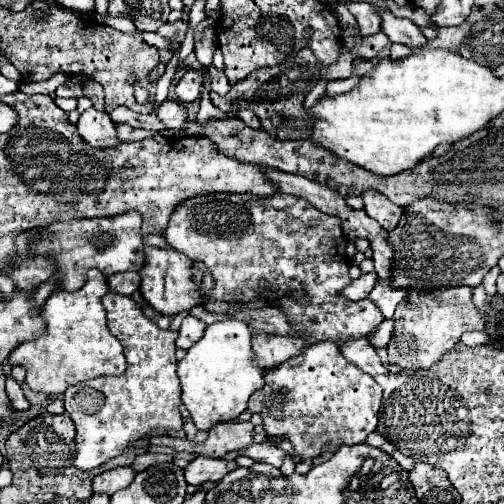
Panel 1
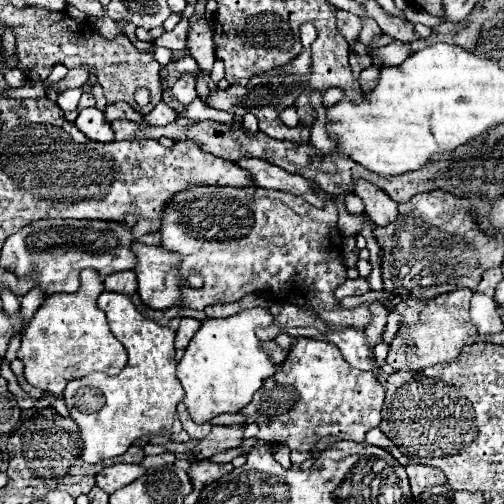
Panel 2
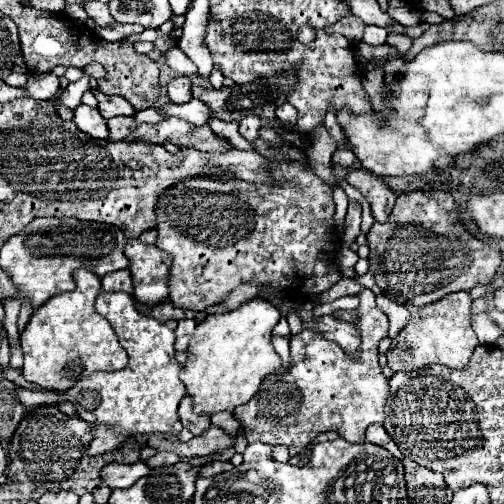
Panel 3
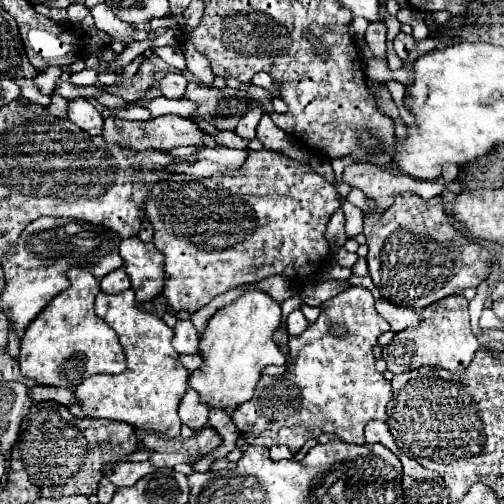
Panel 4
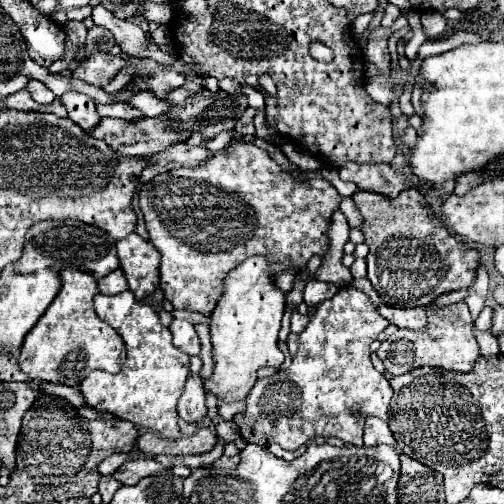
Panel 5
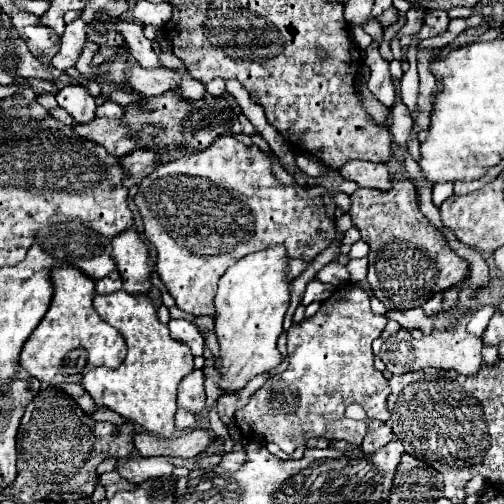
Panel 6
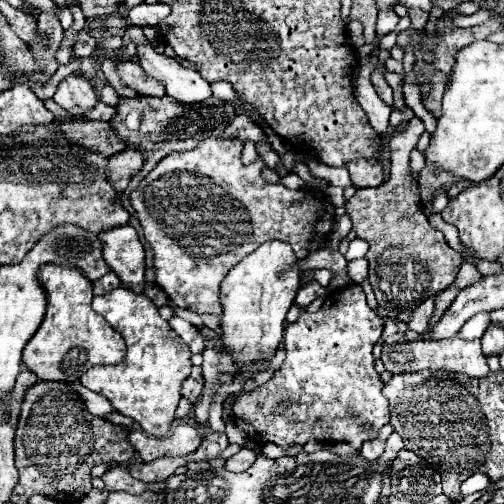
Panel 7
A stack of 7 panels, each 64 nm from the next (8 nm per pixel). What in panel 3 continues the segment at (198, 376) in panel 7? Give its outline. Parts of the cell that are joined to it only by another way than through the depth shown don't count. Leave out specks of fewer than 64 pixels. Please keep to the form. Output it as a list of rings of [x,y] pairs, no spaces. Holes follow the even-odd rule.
[[[184,396],[182,402],[180,402],[180,408],[178,408],[178,414],[180,414],[180,420],[182,424],[194,434],[202,434],[208,426],[210,426],[210,418],[208,416],[200,416],[200,414],[194,414],[192,412],[192,396]]]

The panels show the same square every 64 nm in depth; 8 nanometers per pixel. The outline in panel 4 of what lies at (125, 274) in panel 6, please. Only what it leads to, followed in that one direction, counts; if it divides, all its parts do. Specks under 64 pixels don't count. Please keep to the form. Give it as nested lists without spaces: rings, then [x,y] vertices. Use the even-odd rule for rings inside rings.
[[[138,236],[126,238],[120,242],[120,256],[138,302],[152,300],[162,292],[164,256],[156,250],[154,244],[142,242]]]

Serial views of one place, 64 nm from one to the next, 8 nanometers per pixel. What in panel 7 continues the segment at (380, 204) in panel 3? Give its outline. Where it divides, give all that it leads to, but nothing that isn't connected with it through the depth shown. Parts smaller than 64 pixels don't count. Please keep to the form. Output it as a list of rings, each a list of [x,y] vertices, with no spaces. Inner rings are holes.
[[[360,158],[346,164],[354,186],[358,188],[372,188],[384,182],[382,164],[376,158]]]

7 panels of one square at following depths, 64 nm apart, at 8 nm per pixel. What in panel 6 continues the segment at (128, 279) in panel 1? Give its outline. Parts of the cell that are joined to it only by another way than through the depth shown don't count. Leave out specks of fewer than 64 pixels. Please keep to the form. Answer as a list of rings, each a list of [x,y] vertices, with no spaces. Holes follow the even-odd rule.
[[[112,270],[108,276],[104,276],[96,282],[96,292],[98,294],[110,294],[110,292],[116,292],[120,288],[122,288],[122,278],[116,270]]]

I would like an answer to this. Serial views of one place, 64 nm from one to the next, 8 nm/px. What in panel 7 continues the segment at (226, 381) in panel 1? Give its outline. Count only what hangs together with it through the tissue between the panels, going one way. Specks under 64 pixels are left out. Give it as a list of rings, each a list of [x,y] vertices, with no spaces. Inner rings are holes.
[[[268,240],[264,244],[260,244],[250,256],[242,258],[222,280],[222,288],[220,288],[220,302],[224,308],[224,316],[222,316],[222,342],[228,348],[228,352],[232,354],[234,362],[236,362],[236,372],[238,374],[246,374],[254,368],[248,368],[256,362],[262,362],[266,358],[270,358],[274,354],[274,350],[278,348],[280,340],[282,340],[282,332],[284,332],[284,320],[286,320],[286,312],[288,308],[294,304],[294,296],[300,290],[300,266],[298,266],[298,258],[294,254],[294,250],[282,242],[282,240]]]

